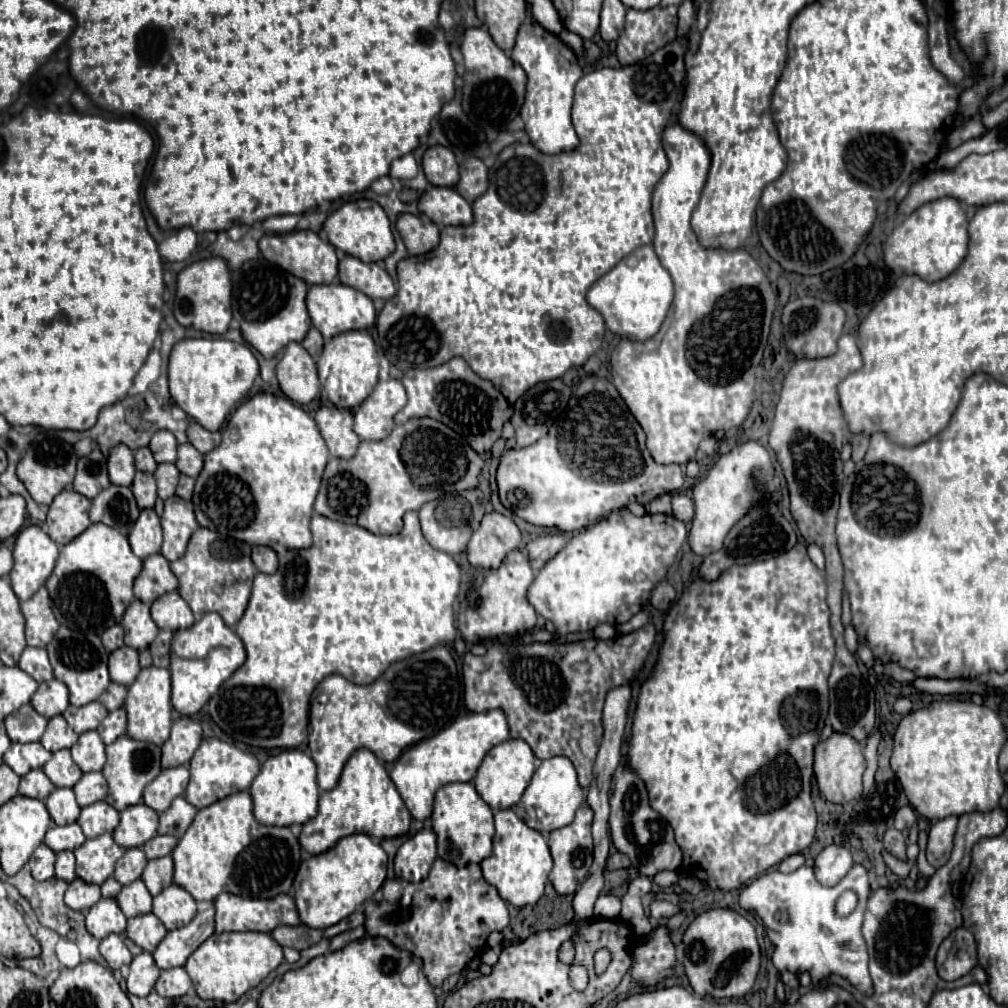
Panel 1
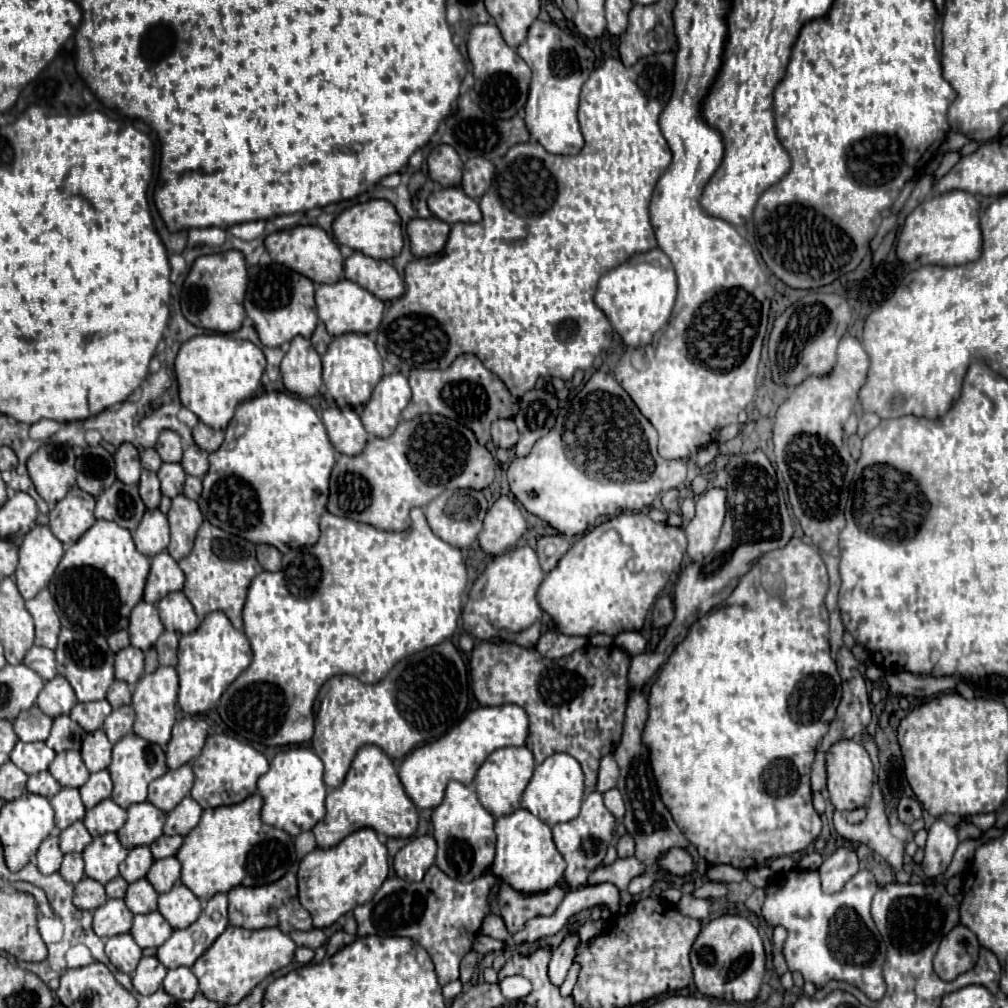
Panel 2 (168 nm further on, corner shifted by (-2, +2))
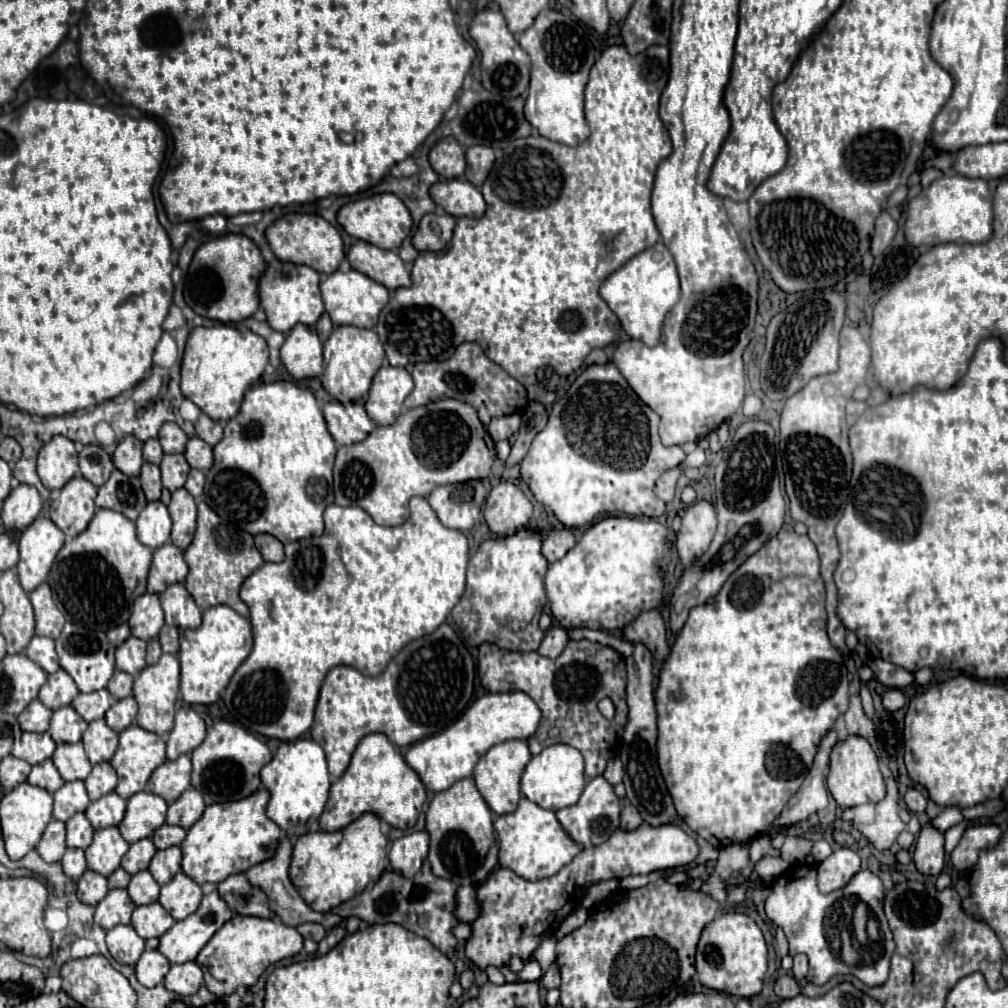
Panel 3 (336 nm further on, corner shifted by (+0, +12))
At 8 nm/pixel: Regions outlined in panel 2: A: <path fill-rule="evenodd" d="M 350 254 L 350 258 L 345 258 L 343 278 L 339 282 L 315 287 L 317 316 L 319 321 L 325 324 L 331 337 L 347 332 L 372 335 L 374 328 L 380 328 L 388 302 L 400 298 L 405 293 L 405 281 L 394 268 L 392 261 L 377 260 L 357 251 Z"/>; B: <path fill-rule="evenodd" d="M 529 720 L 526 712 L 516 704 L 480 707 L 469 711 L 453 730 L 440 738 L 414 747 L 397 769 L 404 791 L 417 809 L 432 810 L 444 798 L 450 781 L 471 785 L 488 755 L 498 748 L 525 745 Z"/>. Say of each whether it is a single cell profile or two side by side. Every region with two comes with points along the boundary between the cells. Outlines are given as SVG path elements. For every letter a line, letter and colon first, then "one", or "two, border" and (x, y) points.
A: two, border (343, 278), (347, 278), (365, 287), (386, 304)
B: one

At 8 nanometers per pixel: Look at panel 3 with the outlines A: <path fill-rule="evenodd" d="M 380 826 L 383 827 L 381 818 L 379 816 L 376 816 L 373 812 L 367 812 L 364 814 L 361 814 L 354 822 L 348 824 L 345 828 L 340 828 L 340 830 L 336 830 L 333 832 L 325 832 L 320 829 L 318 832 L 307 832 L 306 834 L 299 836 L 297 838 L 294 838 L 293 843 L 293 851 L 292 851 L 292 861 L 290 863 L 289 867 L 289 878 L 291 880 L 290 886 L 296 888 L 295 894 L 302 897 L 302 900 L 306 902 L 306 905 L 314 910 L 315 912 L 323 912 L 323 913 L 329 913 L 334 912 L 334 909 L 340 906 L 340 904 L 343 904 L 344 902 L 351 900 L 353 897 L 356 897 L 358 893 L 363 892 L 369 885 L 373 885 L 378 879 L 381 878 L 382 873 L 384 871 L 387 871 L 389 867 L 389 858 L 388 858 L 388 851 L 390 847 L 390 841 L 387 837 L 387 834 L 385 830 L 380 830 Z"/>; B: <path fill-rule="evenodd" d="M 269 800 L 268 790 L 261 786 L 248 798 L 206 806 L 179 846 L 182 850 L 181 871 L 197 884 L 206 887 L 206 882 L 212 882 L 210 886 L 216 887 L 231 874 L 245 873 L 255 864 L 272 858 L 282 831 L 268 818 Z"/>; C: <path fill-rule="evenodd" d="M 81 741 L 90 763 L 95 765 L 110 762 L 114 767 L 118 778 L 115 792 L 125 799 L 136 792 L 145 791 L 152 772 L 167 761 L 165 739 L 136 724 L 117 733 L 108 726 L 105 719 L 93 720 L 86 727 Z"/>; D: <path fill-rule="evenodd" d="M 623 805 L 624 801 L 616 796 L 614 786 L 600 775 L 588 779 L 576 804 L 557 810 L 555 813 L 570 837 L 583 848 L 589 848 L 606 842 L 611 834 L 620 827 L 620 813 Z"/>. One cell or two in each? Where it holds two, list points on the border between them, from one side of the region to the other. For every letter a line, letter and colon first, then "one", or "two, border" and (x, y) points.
A: one
B: one
C: two, border (119, 733), (117, 747), (109, 761)
D: one

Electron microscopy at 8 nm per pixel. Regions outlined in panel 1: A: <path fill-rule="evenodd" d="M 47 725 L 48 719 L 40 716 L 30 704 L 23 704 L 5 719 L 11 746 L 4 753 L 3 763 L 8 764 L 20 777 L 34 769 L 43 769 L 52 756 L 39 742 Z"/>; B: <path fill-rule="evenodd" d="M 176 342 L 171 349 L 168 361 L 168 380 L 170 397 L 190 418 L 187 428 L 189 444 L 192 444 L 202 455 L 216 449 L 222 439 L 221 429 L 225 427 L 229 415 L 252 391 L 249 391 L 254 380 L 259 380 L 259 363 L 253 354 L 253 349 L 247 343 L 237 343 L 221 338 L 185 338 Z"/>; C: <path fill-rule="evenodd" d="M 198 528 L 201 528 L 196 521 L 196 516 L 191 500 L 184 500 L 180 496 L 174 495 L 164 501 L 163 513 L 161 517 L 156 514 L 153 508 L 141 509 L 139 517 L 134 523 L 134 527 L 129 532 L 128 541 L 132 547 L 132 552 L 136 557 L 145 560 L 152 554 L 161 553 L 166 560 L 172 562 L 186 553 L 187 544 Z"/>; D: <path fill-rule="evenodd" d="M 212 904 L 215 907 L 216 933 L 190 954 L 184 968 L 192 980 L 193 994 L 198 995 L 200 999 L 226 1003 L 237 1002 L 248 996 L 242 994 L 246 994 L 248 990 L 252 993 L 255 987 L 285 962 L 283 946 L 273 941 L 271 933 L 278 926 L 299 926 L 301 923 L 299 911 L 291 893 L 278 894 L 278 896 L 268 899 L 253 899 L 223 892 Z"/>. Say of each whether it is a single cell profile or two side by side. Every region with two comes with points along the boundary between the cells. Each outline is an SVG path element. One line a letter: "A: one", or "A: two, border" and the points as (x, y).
A: two, border (38, 741), (24, 743), (11, 743)
B: two, border (190, 420), (192, 418), (207, 429), (220, 431)
C: two, border (161, 517), (162, 535), (161, 552)
D: two, border (216, 933), (233, 930), (270, 933)

